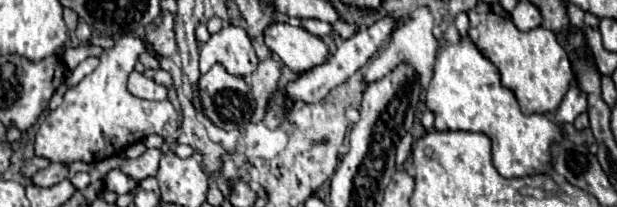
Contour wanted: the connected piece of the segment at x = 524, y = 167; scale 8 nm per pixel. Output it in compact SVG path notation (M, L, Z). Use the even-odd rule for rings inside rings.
M464 38L454 46L446 40L440 44L426 104L436 114L436 130L484 132L492 140L494 166L504 178L552 172L552 154L548 154L548 150L552 142L564 138L562 128L550 122L544 114L524 116L514 94L500 84L500 74L494 64L472 44L470 38Z

